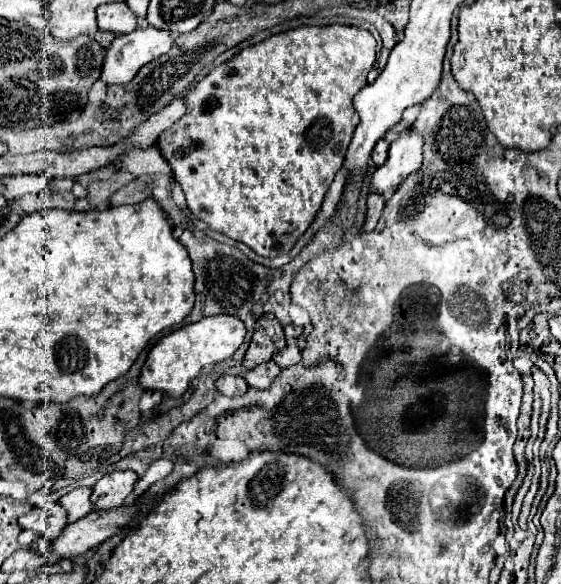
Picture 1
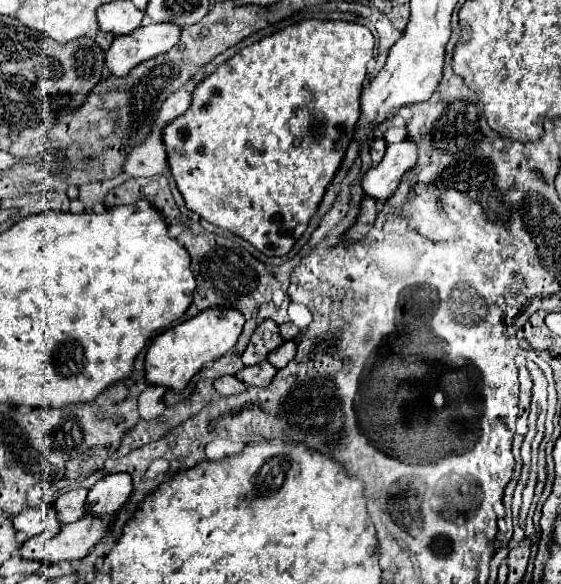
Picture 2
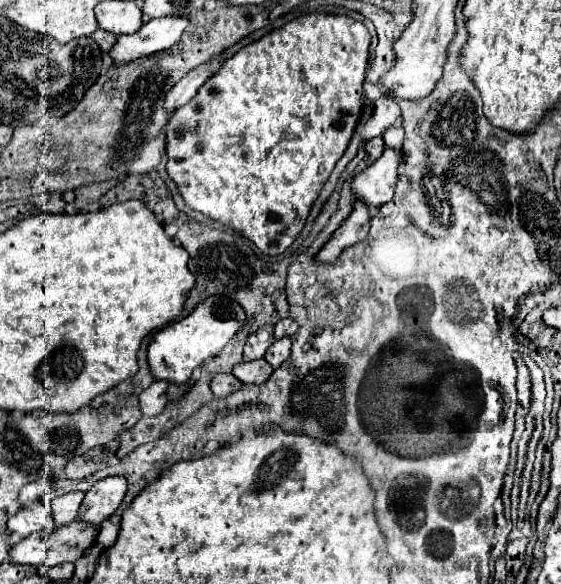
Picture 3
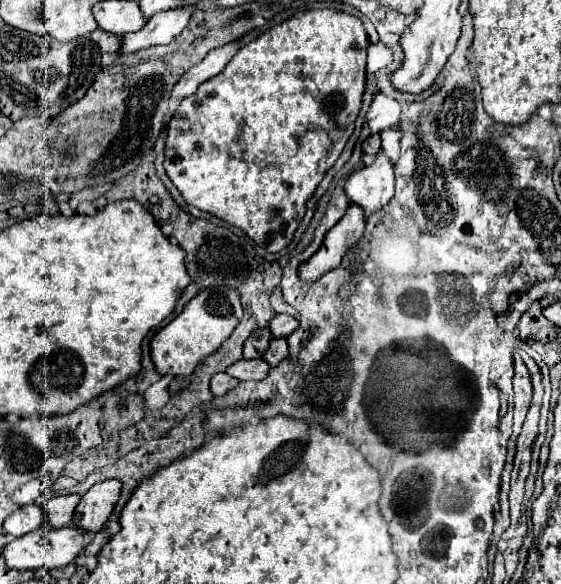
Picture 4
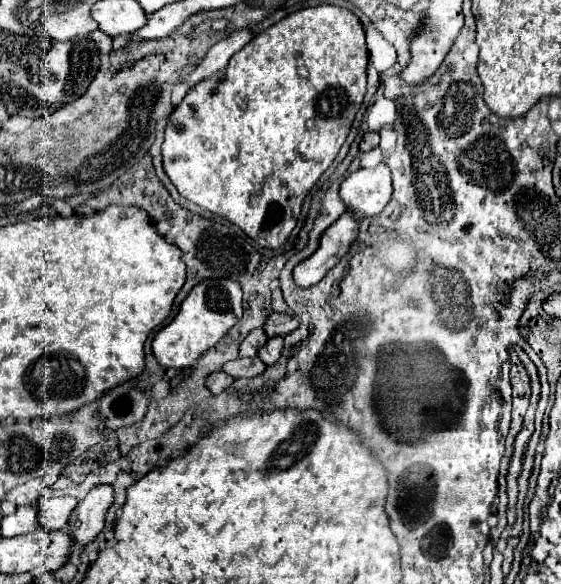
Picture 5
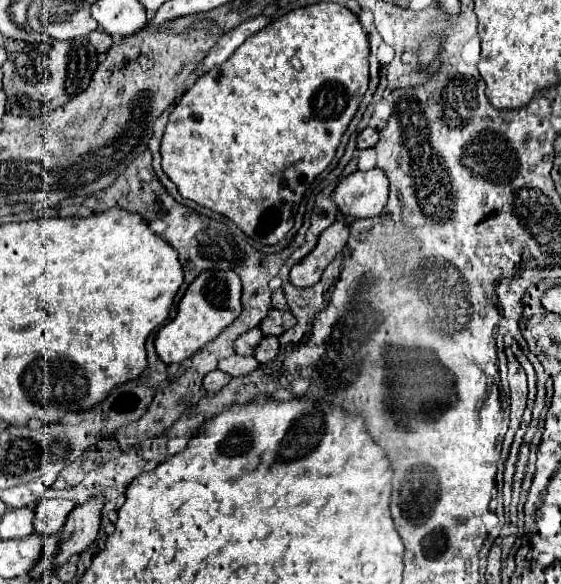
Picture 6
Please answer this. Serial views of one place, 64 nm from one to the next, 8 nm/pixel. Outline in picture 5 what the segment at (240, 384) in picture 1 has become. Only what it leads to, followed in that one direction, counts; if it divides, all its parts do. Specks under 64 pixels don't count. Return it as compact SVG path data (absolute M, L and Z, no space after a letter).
M214 372L214 374L210 374L208 378L206 378L206 388L212 392L212 394L220 394L220 392L224 392L230 384L232 384L234 380L226 374L226 372Z

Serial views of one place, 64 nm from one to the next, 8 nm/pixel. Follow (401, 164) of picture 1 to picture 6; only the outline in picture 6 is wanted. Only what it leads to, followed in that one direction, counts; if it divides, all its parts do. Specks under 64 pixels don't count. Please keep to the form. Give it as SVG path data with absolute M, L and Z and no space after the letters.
M378 168L354 172L340 180L332 192L338 212L350 218L378 216L388 200L388 178Z

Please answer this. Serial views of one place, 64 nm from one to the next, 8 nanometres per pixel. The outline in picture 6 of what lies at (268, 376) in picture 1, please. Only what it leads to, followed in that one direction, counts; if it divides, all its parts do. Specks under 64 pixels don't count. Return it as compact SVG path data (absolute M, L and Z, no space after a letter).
M232 354L218 362L218 370L226 372L230 376L246 376L248 372L254 372L258 366L260 364L254 356L238 356L238 354Z

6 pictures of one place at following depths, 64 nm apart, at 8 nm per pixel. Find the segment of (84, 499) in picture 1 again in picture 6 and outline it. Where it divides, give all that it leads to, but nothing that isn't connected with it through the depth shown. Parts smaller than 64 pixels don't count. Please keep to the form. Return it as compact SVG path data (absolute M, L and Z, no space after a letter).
M42 500L36 508L36 518L34 518L34 532L44 536L44 538L52 538L56 534L60 534L60 528L64 526L70 510L76 504L70 500Z

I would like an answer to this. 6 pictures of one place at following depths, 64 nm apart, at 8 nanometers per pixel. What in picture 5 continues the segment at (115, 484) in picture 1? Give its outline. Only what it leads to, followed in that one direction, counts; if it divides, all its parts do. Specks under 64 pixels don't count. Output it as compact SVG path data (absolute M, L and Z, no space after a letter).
M106 484L92 488L88 496L78 502L68 520L68 534L74 546L86 546L100 534L100 530L104 528L106 512L112 502L114 494L112 488Z

